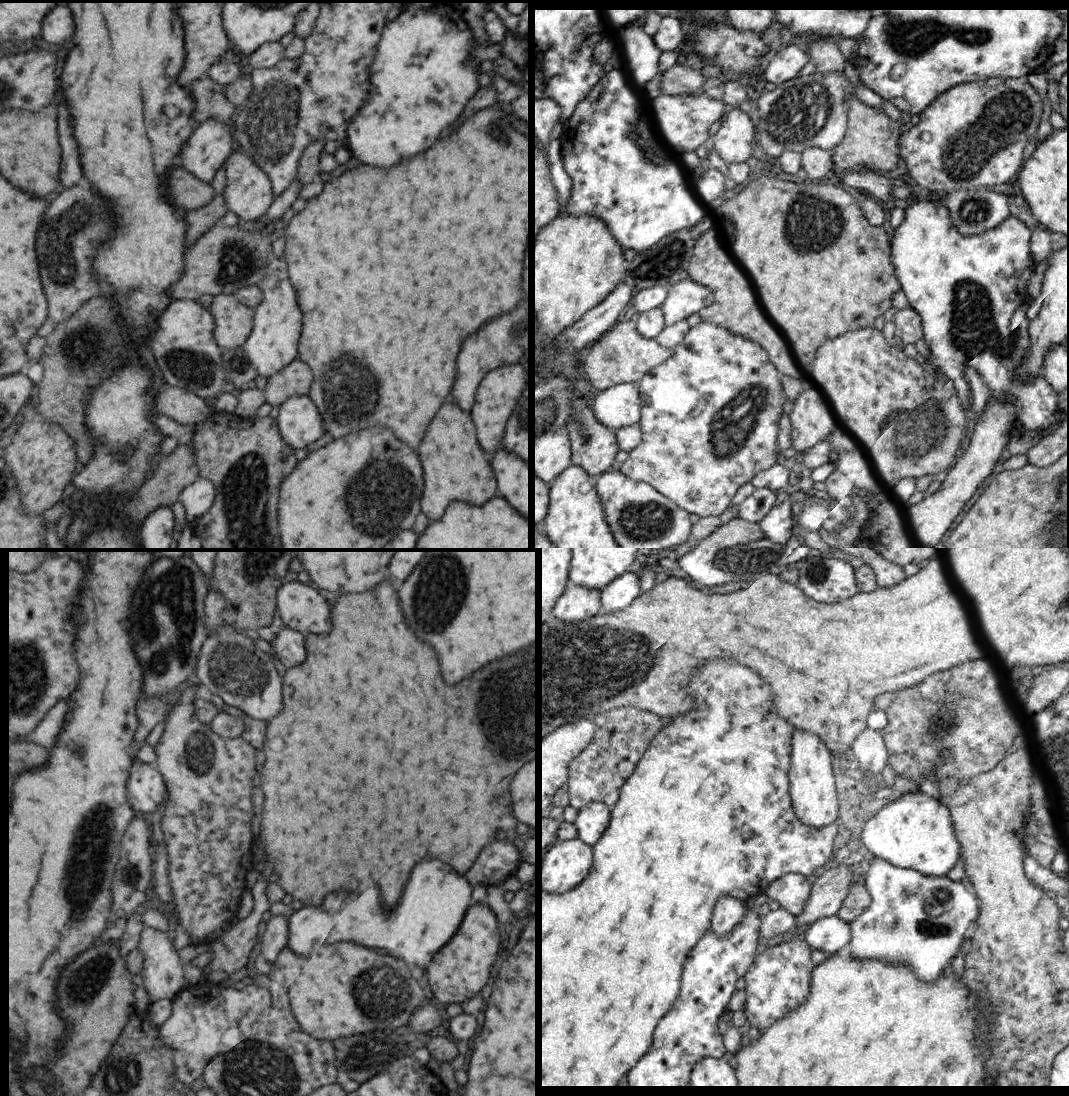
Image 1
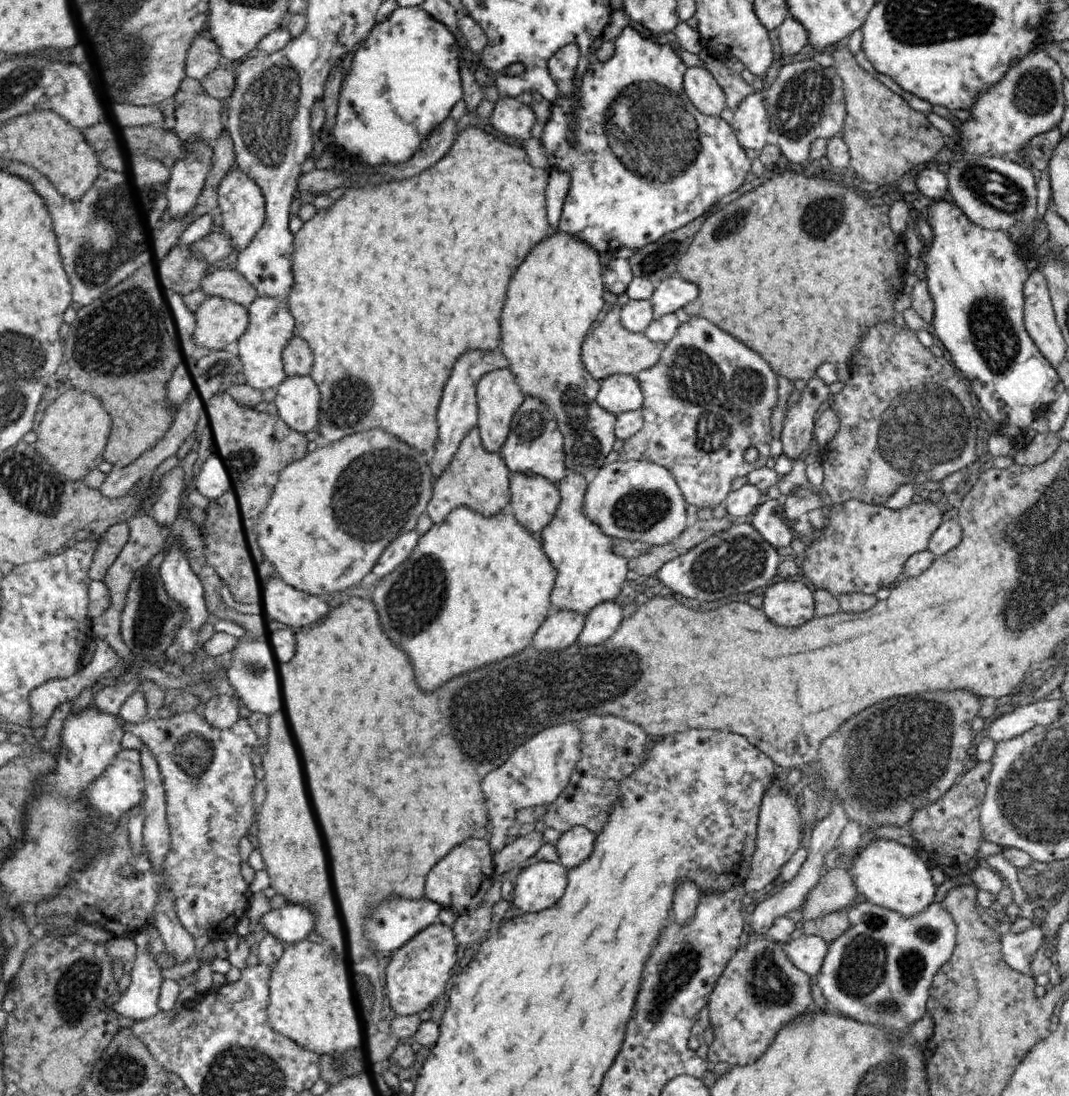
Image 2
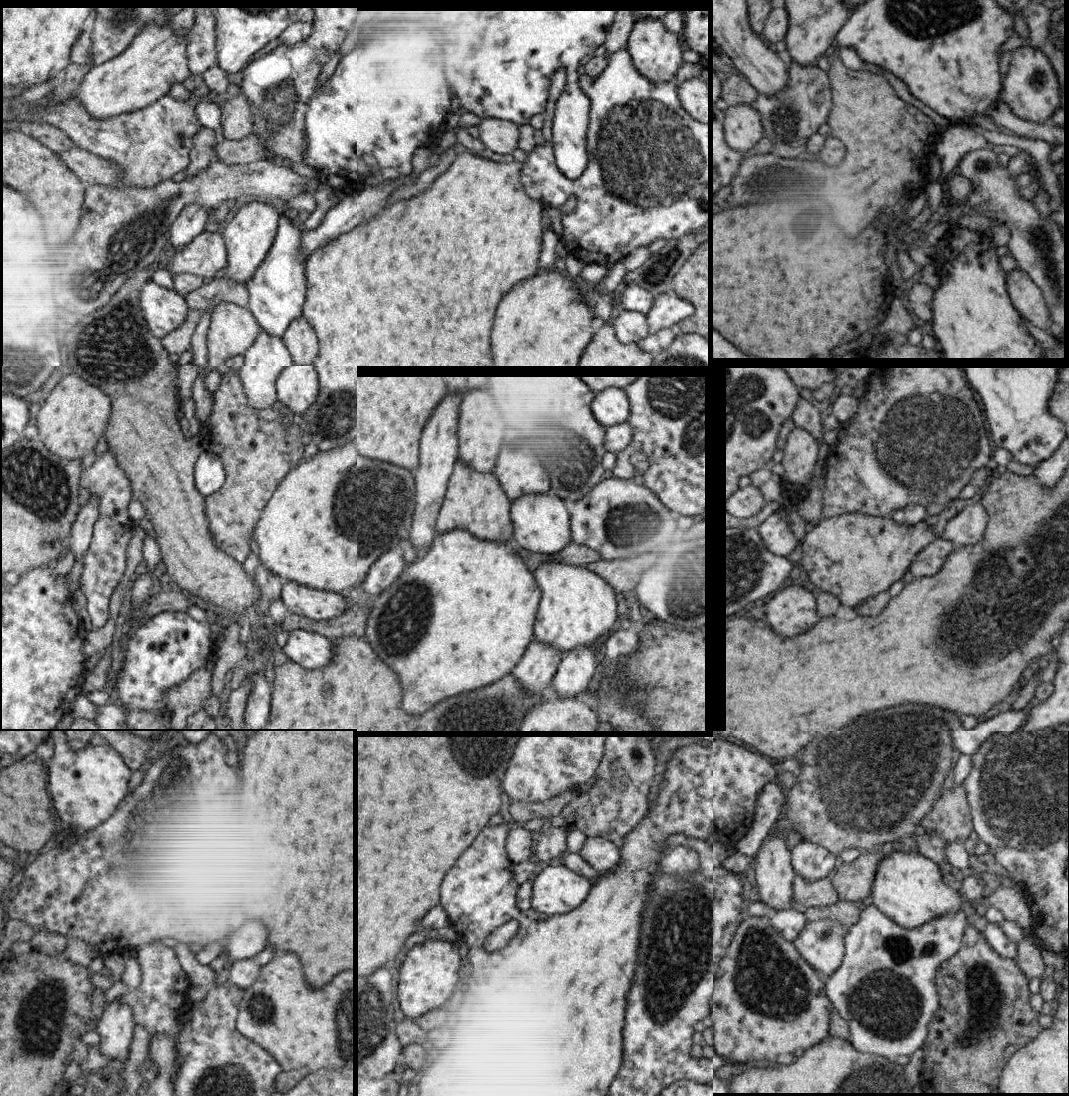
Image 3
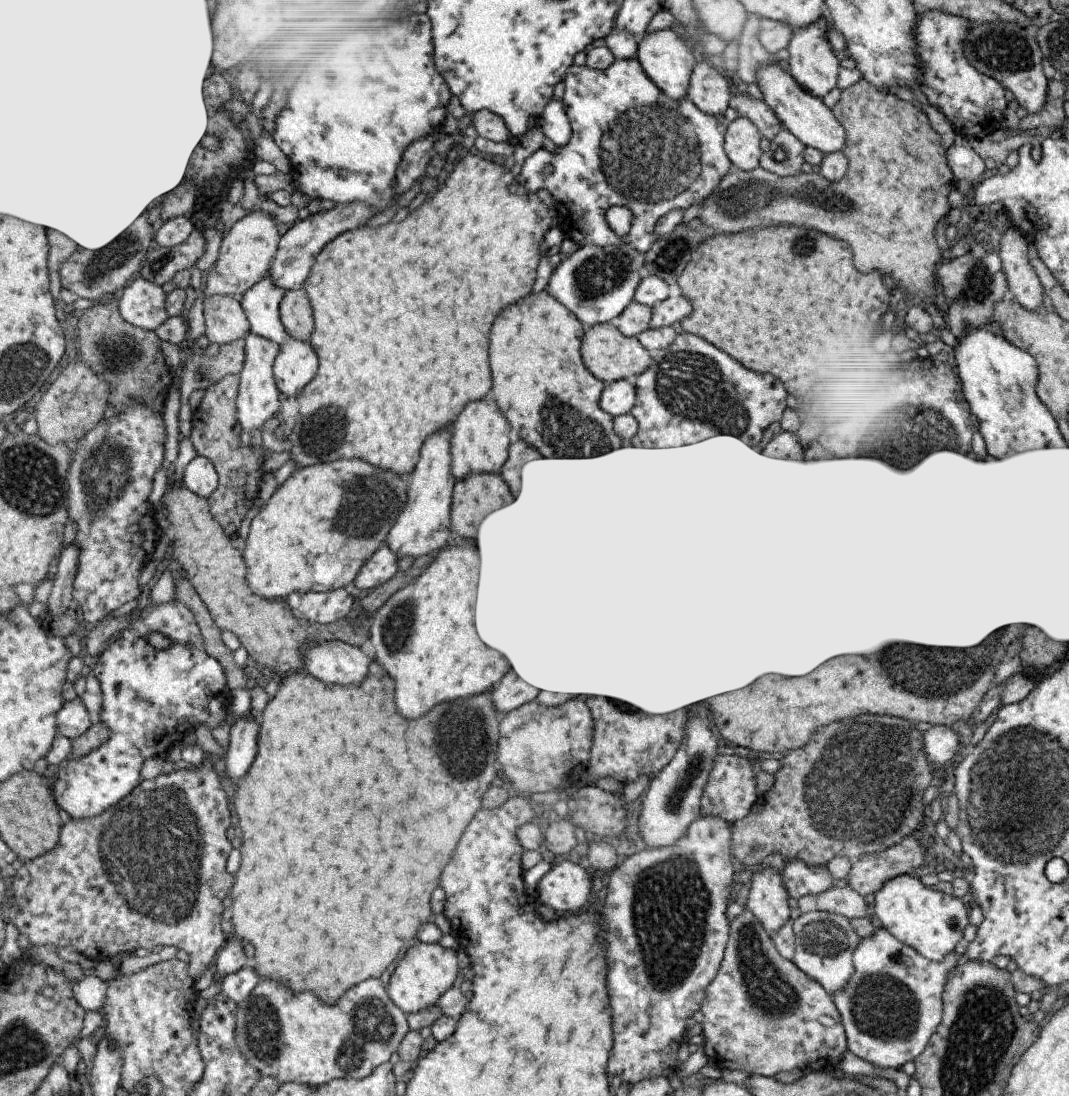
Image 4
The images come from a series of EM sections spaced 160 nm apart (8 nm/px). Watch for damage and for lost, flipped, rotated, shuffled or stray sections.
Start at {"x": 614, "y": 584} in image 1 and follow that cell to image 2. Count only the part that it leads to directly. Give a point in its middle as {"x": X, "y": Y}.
{"x": 601, "y": 623}

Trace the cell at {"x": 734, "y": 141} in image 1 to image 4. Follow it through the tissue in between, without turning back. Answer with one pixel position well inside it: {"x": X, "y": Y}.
{"x": 742, "y": 144}

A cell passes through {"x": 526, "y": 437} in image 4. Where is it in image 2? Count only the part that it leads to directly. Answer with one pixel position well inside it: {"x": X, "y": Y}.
{"x": 552, "y": 302}

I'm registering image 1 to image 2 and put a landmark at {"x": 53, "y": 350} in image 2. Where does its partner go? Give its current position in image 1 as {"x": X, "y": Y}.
{"x": 31, "y": 361}

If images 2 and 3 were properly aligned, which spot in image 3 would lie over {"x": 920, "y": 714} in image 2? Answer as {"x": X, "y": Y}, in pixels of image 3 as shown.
{"x": 935, "y": 715}

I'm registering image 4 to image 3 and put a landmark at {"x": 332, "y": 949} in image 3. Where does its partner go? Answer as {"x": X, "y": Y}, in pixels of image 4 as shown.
{"x": 336, "y": 950}

